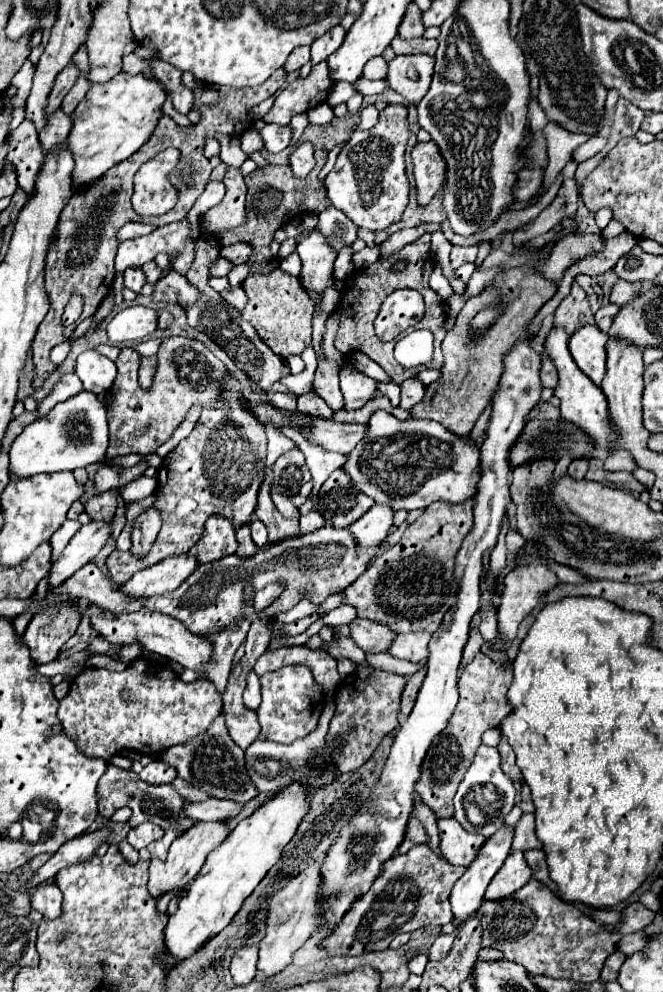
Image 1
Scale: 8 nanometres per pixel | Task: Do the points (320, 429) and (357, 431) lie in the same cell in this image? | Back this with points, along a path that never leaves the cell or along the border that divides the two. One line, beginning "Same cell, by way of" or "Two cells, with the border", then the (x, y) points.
Same cell, by way of (338, 432)

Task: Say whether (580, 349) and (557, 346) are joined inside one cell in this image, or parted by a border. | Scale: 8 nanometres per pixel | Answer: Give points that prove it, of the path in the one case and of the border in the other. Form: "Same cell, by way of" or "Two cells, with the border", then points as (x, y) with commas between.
Two cells, with the border (570, 334), (568, 348), (571, 352), (571, 357), (575, 360), (577, 367), (595, 385), (599, 386)

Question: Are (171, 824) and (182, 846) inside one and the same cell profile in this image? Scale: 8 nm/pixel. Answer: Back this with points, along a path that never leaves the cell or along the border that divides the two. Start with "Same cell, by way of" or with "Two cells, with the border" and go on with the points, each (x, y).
Two cells, with the border (152, 858), (166, 858), (166, 854), (168, 854), (173, 841), (188, 832), (189, 829), (192, 829), (196, 822)

